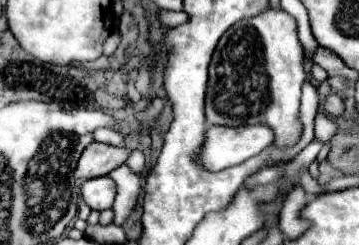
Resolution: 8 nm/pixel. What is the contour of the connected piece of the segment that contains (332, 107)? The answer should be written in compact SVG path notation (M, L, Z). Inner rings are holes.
M331 94L329 98L327 98L327 102L325 102L325 110L327 110L327 114L329 116L333 116L333 118L339 118L341 114L343 114L343 100L337 96L337 94Z

